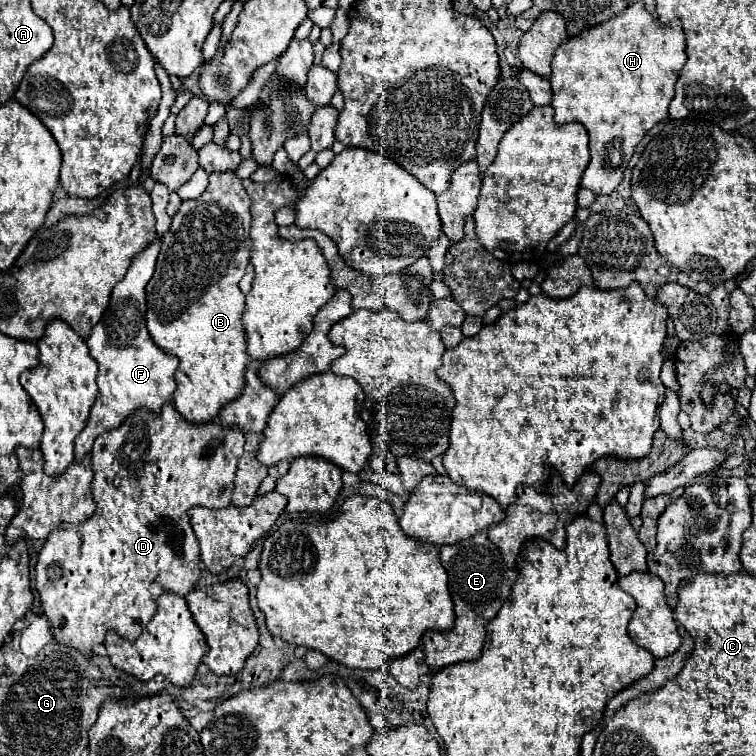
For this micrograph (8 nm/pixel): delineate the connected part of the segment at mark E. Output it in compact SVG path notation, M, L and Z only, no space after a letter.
M480 532L456 546L442 546L440 560L450 576L450 594L454 600L456 624L450 632L426 632L422 638L424 660L428 664L428 674L438 672L438 668L452 666L456 662L470 662L482 656L484 636L488 622L498 614L502 604L512 592L512 584L518 578L518 572L508 568L500 558L500 550L488 542L486 534Z

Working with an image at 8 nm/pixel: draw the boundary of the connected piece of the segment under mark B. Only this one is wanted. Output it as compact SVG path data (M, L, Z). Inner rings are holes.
M224 172L224 174L210 174L210 184L208 188L204 190L204 194L196 200L188 200L188 202L182 202L178 214L172 218L172 230L162 238L162 246L160 246L160 254L158 254L158 260L156 260L156 270L154 270L154 276L152 280L148 282L146 286L146 328L150 332L150 338L154 340L154 344L158 348L162 348L164 352L176 356L180 360L178 364L178 370L176 370L176 394L174 394L174 408L178 410L178 414L186 420L186 422L192 422L192 424L198 424L198 422L212 422L218 412L234 402L236 398L240 398L240 390L244 390L244 372L246 372L246 364L248 364L248 356L246 356L246 342L244 342L244 326L242 326L242 310L244 310L244 294L240 292L238 288L238 282L240 278L244 276L246 272L246 266L250 262L250 252L248 252L248 232L250 232L250 222L252 222L252 216L250 216L250 196L246 194L246 190L242 188L242 182L236 178L234 172Z

